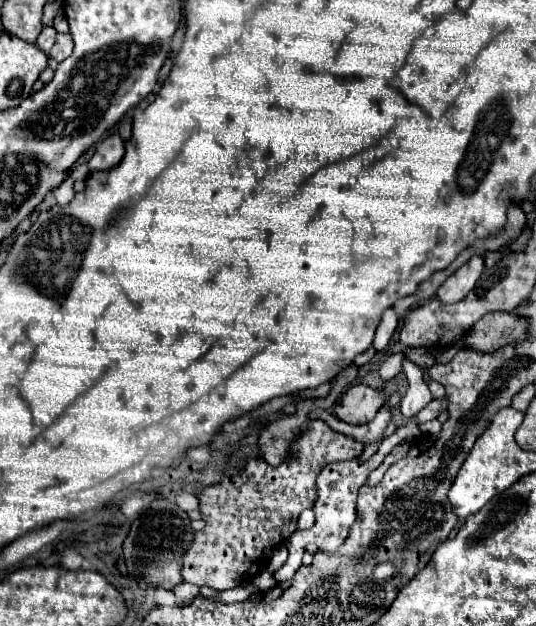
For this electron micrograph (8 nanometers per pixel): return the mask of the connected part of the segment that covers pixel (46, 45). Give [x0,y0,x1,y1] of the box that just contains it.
[35,27,57,53]

